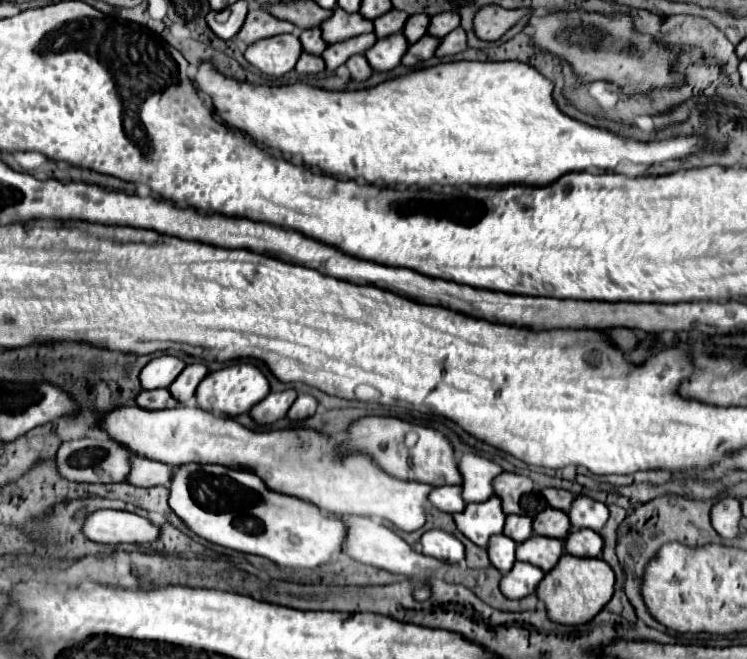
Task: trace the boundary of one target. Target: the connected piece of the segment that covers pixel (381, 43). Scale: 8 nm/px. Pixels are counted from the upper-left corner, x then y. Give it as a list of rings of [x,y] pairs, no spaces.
[[[393,34],[389,38],[381,38],[371,46],[371,50],[365,52],[365,58],[369,60],[371,68],[377,72],[387,72],[399,66],[403,54],[407,52],[409,44],[403,38],[403,34]]]

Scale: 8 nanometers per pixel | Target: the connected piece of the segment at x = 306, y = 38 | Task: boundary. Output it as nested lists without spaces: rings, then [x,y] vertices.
[[[309,28],[309,30],[303,30],[303,34],[299,36],[301,40],[301,46],[307,54],[313,54],[313,56],[321,56],[323,50],[327,48],[327,44],[323,42],[321,38],[321,30],[319,28]]]

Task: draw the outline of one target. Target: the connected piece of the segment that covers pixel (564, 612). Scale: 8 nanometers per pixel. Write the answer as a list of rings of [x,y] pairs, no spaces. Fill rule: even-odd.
[[[563,554],[559,564],[545,574],[537,586],[537,596],[545,602],[549,618],[559,624],[587,624],[593,620],[615,592],[615,572],[601,558],[577,558]]]

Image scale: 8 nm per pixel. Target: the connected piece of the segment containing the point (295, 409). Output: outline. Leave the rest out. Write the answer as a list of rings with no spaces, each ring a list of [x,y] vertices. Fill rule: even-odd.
[[[301,394],[301,396],[293,402],[293,406],[289,408],[289,414],[287,414],[287,416],[289,416],[291,420],[301,420],[301,418],[313,416],[315,410],[317,410],[317,400],[315,400],[315,396],[311,396],[311,394]]]

